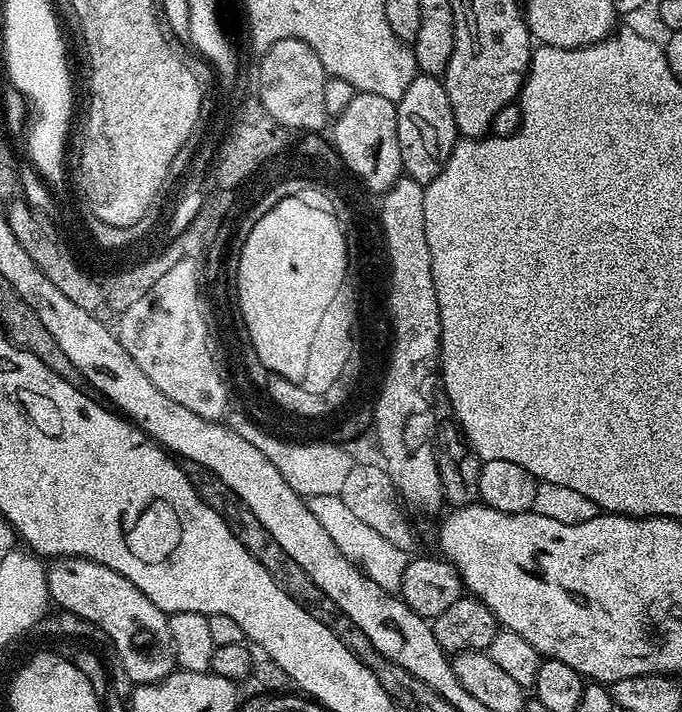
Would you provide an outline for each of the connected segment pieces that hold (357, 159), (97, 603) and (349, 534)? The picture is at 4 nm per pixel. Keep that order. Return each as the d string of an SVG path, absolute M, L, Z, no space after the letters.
M357 92L354 98L350 98L350 106L346 106L346 110L342 110L342 114L335 117L334 123L331 125L331 128L333 128L332 136L330 135L330 143L336 150L339 163L343 167L345 164L356 175L353 177L363 184L369 193L377 192L377 194L383 194L387 192L389 188L396 184L397 180L401 179L404 172L402 150L398 150L396 105L397 101L390 98L382 98L382 94Z
M62 556L53 559L47 565L48 573L48 594L51 603L57 609L73 612L80 615L86 622L101 627L108 635L111 646L116 647L116 656L124 667L126 675L132 679L133 685L156 684L165 680L176 668L176 655L172 652L172 639L168 629L168 616L130 578L118 574L118 570L110 570L110 566L102 566L93 560L87 560L81 556Z
M328 493L321 496L310 496L307 497L306 503L314 514L314 518L318 518L322 530L330 534L330 542L338 546L338 550L350 563L356 565L378 586L382 586L382 590L390 594L399 593L402 586L402 574L406 574L406 566L410 559L409 553L398 550L393 543L382 538L382 535L378 534L373 527L366 526L361 519L357 519L339 495Z

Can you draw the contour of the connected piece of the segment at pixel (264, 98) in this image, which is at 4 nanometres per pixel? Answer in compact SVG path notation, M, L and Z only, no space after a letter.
M282 38L271 44L260 60L260 103L283 128L300 134L316 134L330 117L326 110L326 82L329 77L322 62L306 42L298 38Z

